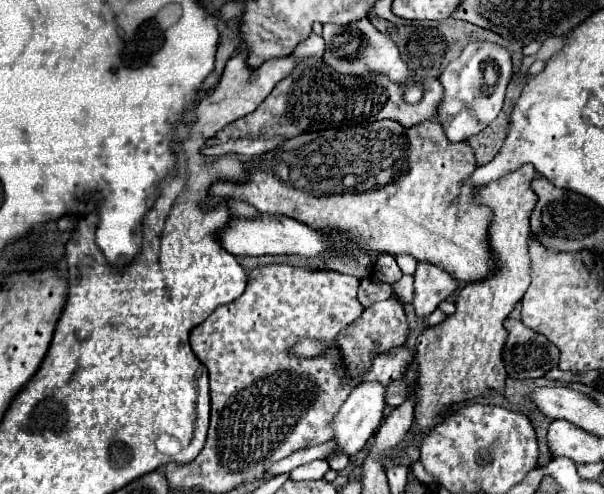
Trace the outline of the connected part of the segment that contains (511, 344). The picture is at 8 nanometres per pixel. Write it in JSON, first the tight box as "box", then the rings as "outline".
{"box":[502,319,558,379],"outline":[[[506,319],[508,331],[502,359],[512,379],[538,379],[558,365],[558,349],[544,335],[534,333],[522,321]]]}

